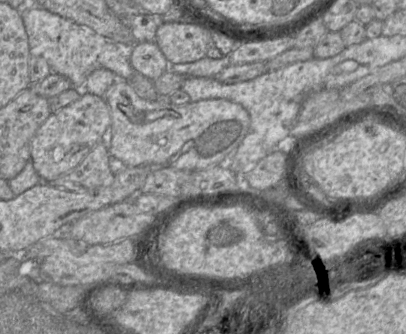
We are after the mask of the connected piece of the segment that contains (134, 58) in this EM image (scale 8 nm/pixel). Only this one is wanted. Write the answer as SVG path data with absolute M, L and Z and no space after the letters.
M155 41L134 43L128 49L128 58L134 71L150 80L159 78L170 66Z

